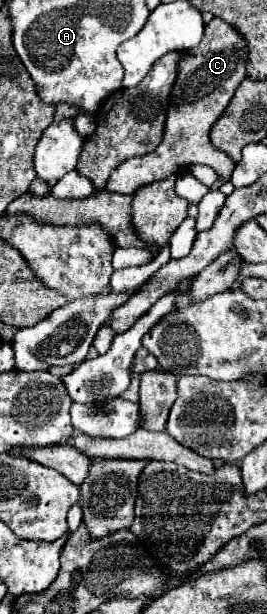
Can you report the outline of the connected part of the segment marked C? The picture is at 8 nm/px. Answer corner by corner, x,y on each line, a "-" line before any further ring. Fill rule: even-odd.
213,17
211,23
205,25
201,43
189,51
183,51
181,59
177,61
177,77
171,89
163,141
151,155
127,159
117,169
113,169
105,189
113,193
135,193
149,183
183,173
183,169
189,171
193,165
207,165
217,173
219,181
229,181
235,163
229,159
229,155
217,151
211,145
209,129
229,105
237,85
245,79
245,63
247,51
245,43
241,43
241,35
237,35
237,31
233,31
233,27
229,27
223,19

